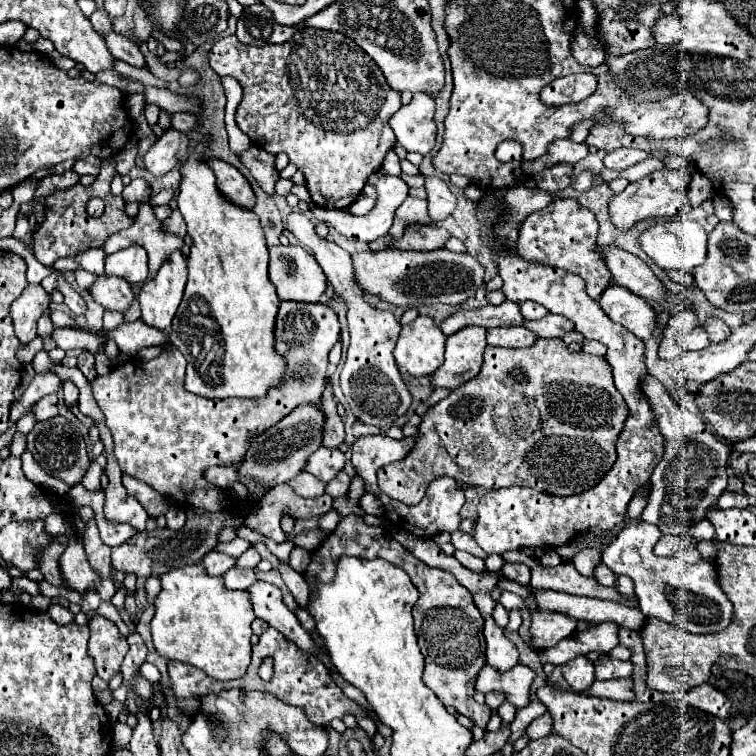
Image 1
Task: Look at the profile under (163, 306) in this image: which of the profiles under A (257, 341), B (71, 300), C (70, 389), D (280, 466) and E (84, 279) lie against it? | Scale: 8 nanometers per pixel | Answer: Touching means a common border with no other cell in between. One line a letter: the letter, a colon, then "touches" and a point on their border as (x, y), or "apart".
A: touches (182, 294)
B: apart
C: apart
D: apart
E: apart

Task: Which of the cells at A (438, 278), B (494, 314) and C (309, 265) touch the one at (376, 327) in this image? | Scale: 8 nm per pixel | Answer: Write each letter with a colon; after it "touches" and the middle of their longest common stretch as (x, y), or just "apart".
A: touches (354, 276)
B: apart
C: touches (317, 262)

